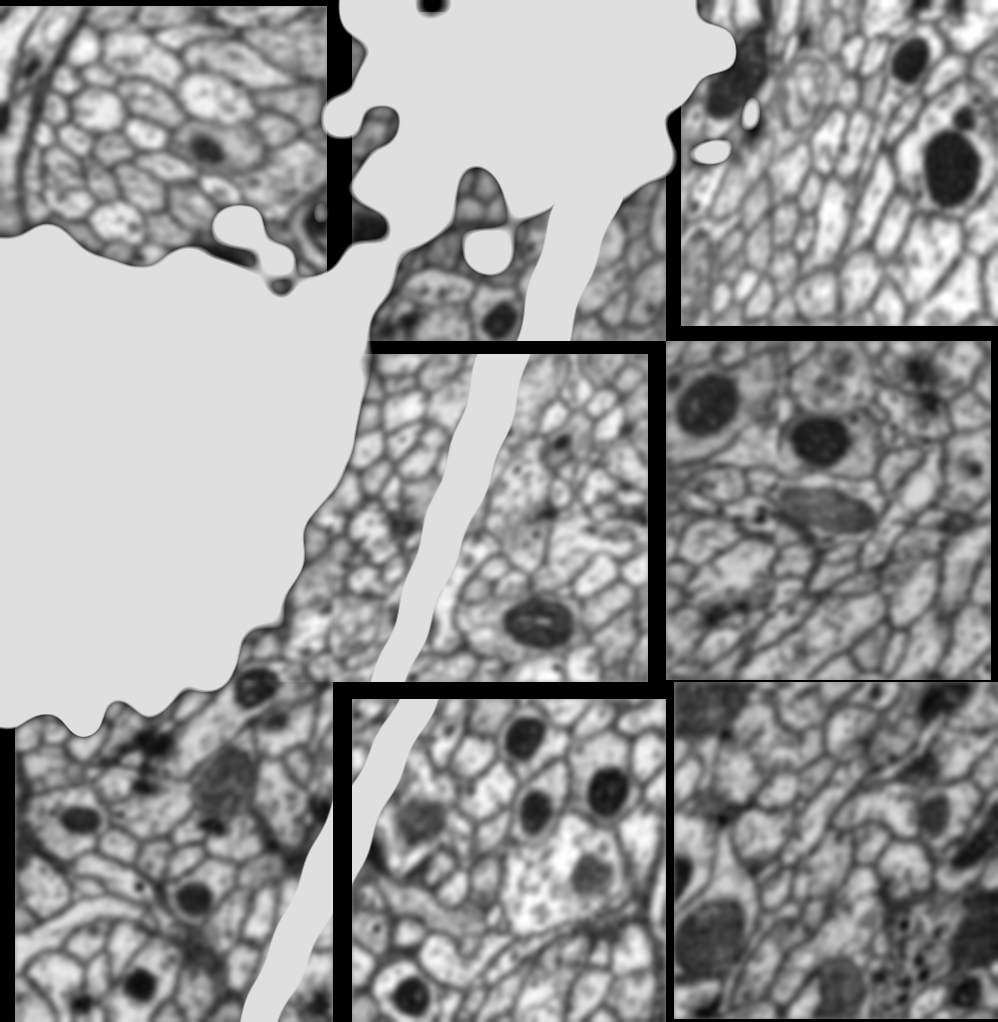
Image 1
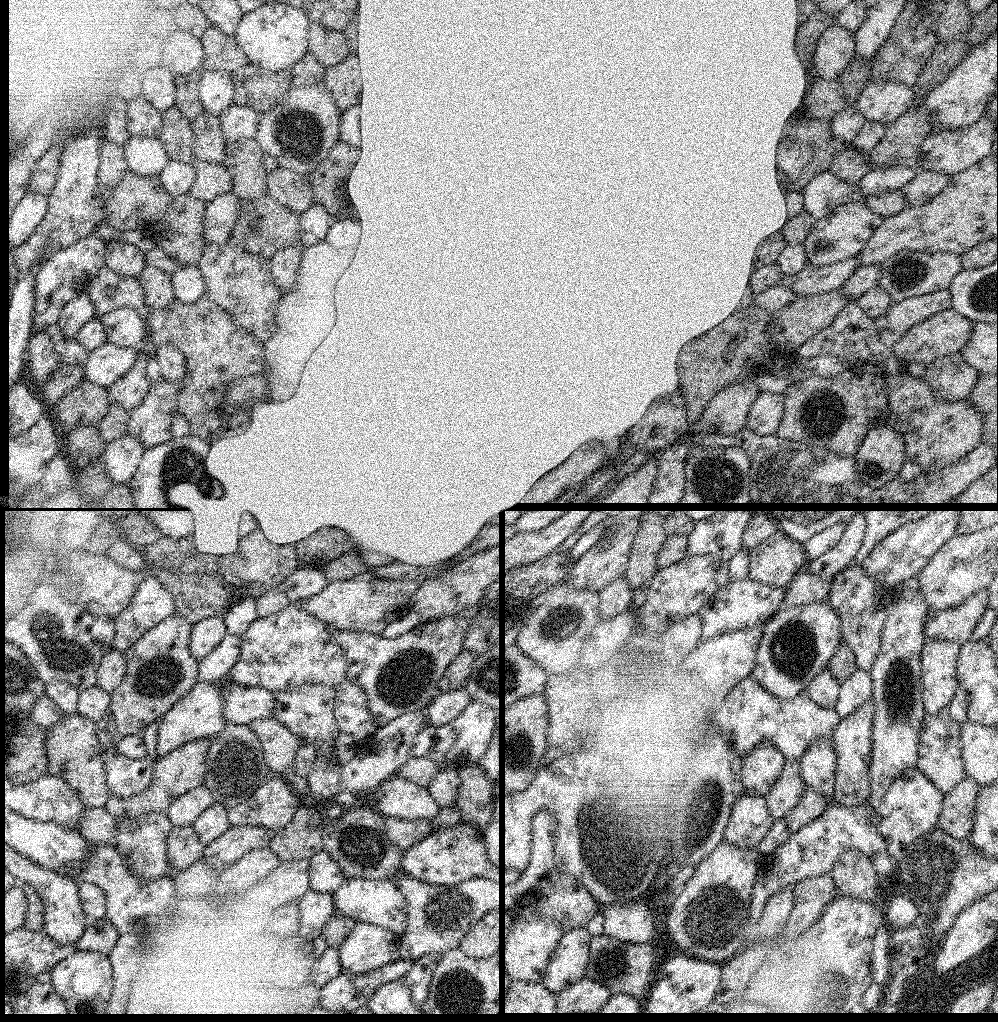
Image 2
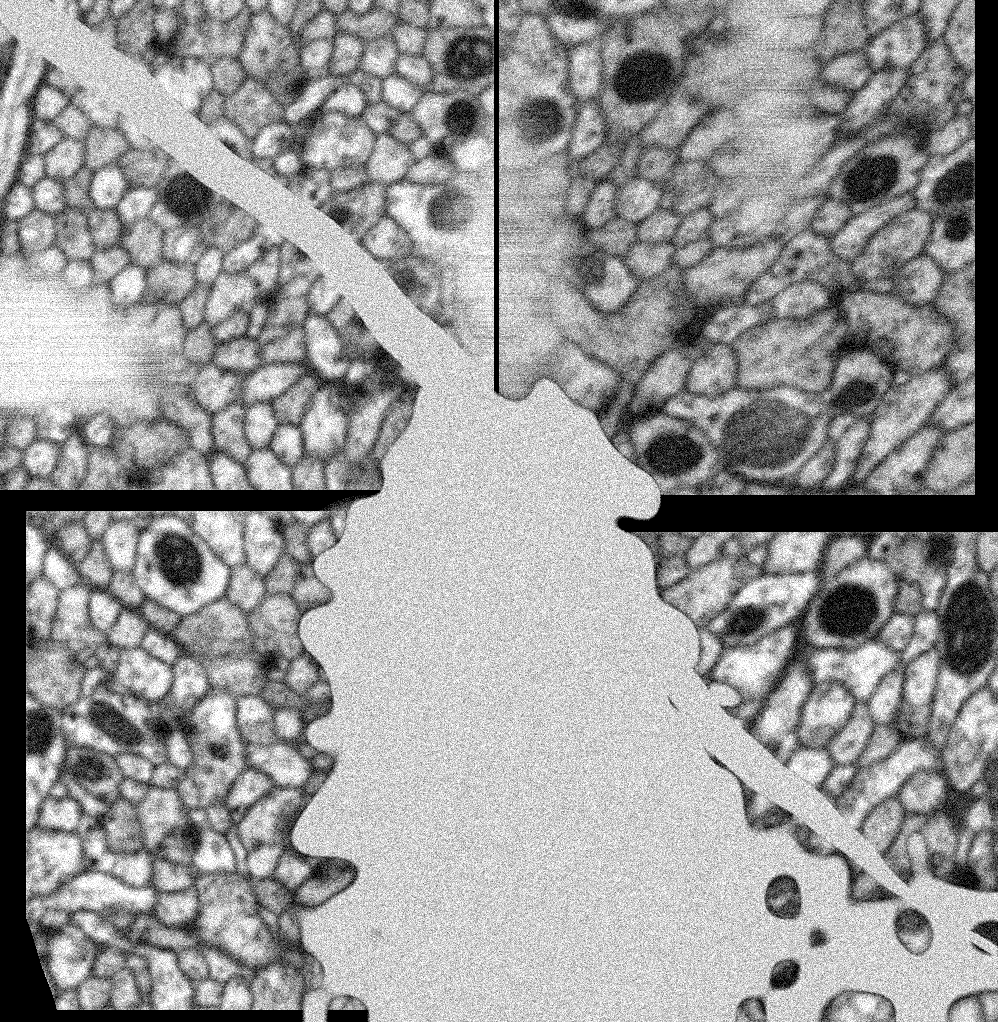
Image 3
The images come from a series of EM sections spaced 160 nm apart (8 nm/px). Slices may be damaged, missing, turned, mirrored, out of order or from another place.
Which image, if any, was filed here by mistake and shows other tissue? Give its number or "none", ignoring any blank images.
none

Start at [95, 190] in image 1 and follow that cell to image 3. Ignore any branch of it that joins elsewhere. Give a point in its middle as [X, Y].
[72, 232]

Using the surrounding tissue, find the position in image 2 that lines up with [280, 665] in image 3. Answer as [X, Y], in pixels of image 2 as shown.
[249, 594]

